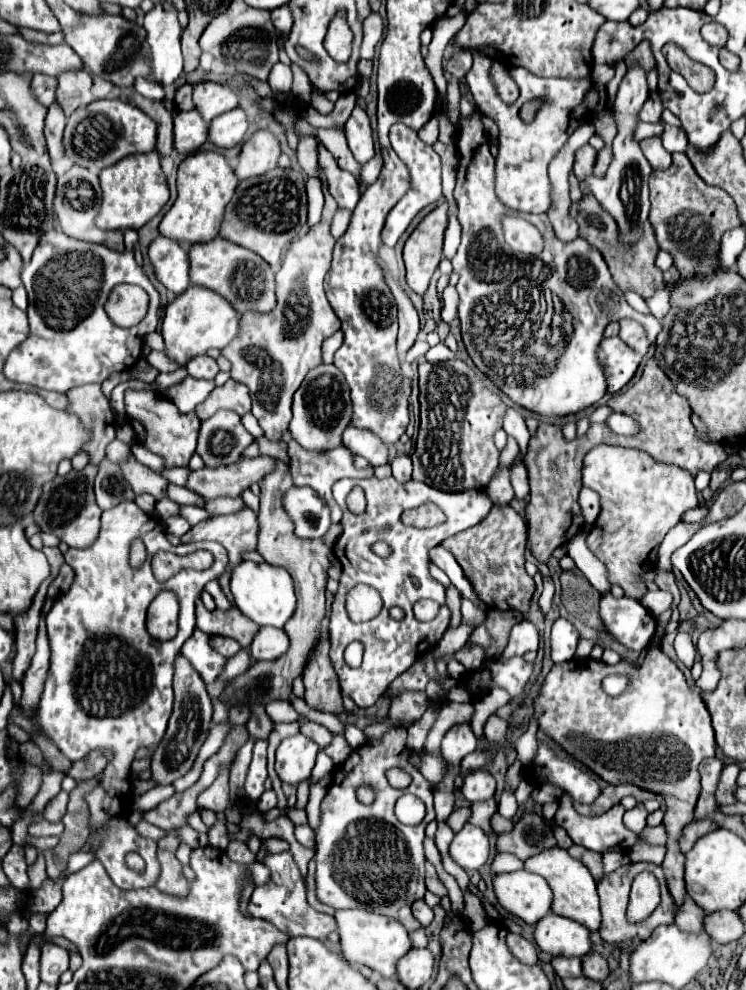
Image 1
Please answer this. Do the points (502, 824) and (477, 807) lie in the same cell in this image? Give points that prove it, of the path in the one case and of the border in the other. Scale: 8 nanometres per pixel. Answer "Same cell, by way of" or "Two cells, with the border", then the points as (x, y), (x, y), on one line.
Two cells, with the border (493, 831), (493, 828), (490, 824), (490, 820), (491, 817), (498, 811)

